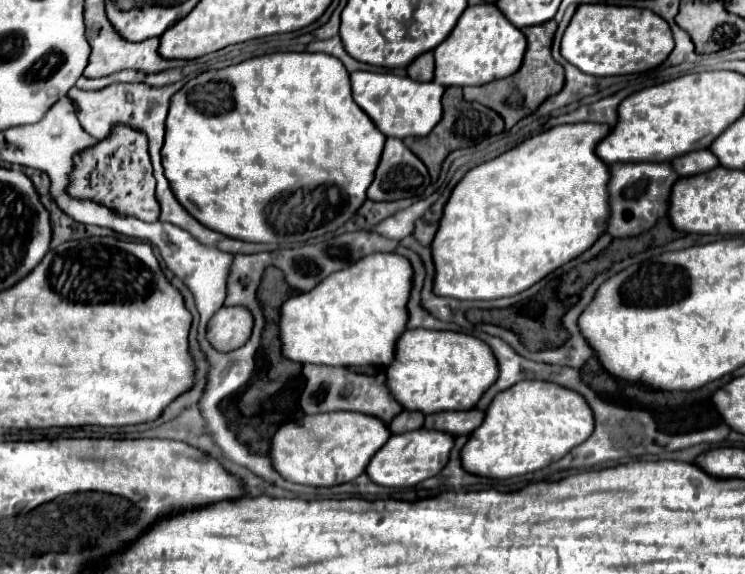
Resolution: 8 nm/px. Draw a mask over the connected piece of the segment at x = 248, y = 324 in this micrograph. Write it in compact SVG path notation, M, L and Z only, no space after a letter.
M222 307L214 313L206 329L206 339L220 353L238 349L252 333L252 315L244 307Z

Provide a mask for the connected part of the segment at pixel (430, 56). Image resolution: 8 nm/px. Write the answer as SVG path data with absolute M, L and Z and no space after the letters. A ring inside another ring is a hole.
M428 51L420 55L418 59L414 59L408 65L408 77L416 81L432 81L434 79L434 53Z

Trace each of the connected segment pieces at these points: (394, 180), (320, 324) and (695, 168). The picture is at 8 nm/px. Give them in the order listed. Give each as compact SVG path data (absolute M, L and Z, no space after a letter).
M388 137L374 181L368 187L372 201L396 201L422 195L430 185L424 163L396 137Z
M372 253L344 271L320 281L312 291L290 297L278 319L282 355L294 363L330 367L388 367L396 339L406 329L406 301L412 287L412 267L396 253Z
M700 149L700 151L692 151L684 157L676 157L670 165L672 165L672 169L676 169L676 173L680 177L686 177L686 175L698 175L698 173L714 169L718 165L718 159L712 157L712 153L708 149Z

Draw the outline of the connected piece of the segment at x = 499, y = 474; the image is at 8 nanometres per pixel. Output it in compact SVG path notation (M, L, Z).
M520 381L520 385L492 399L482 425L472 431L462 447L460 461L464 471L472 475L494 479L526 475L562 459L570 449L586 441L592 431L594 417L580 393L548 381Z

